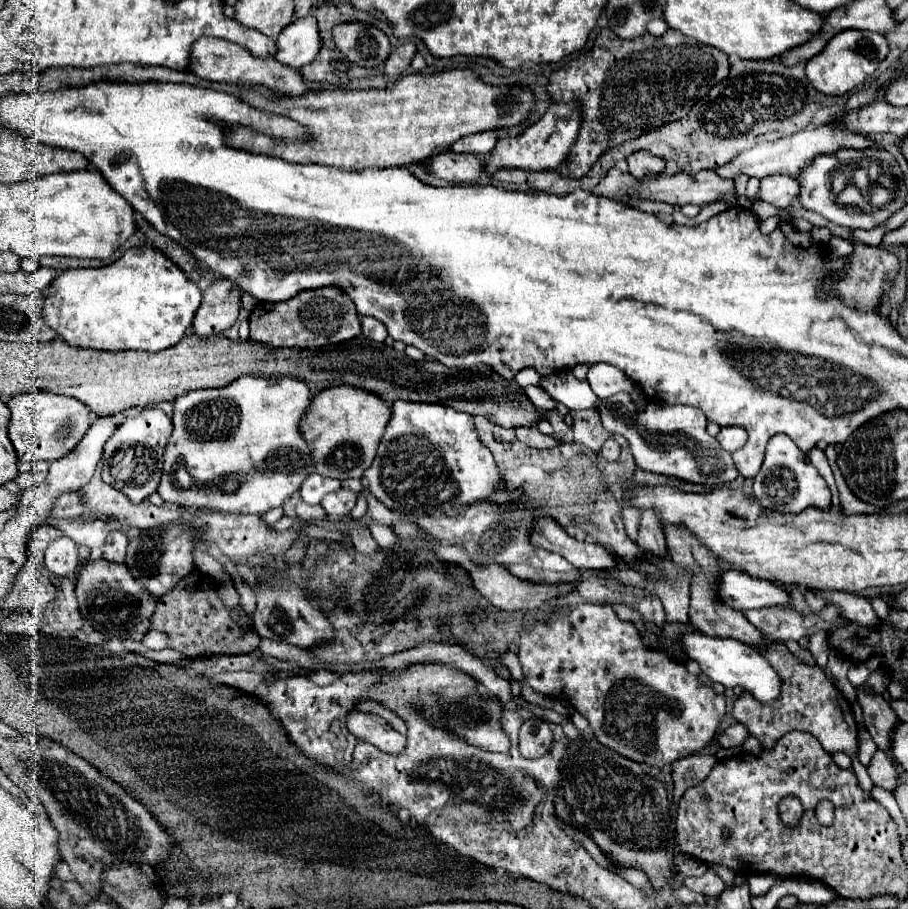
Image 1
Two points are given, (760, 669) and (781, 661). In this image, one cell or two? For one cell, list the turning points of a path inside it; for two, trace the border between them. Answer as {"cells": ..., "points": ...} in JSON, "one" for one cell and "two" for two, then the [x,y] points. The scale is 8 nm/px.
{"cells":"two","points":[[780,692],[781,682],[779,676],[778,674],[776,674],[774,668],[772,668],[772,665],[765,658],[761,657],[758,648]]}

